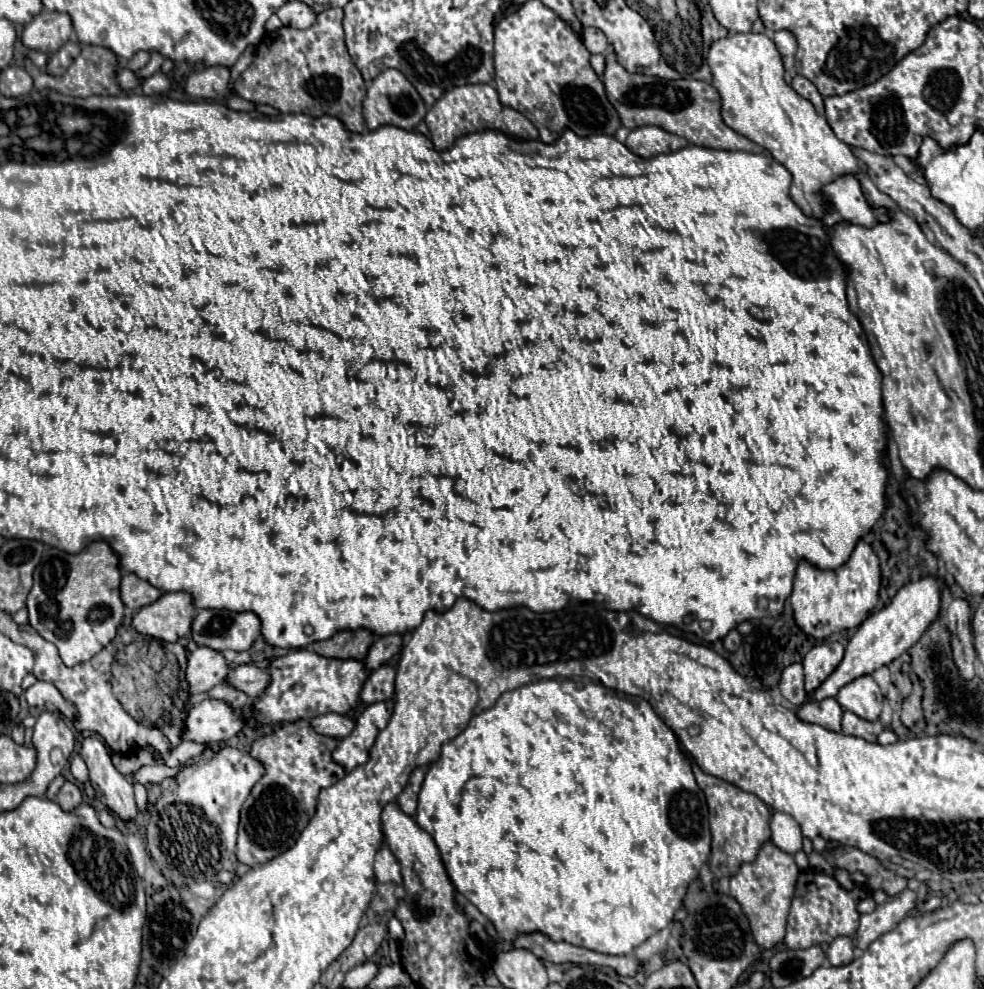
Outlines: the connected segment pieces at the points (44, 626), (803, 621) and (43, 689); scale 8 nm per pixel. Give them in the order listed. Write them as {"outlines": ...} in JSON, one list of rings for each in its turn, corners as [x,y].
{"outlines":[[[[105,541],[91,543],[79,555],[67,555],[59,549],[49,549],[45,559],[39,563],[33,575],[33,589],[27,597],[27,611],[29,611],[29,625],[49,643],[59,649],[59,655],[67,667],[77,663],[89,661],[95,657],[117,633],[117,625],[123,619],[123,603],[119,597],[119,559],[113,549]]],[[[859,541],[851,559],[833,571],[821,571],[807,561],[801,561],[793,581],[791,605],[795,611],[797,625],[815,639],[827,639],[833,633],[859,627],[875,609],[879,601],[881,567],[873,549]]],[[[37,681],[35,685],[31,685],[31,687],[25,691],[25,699],[27,699],[27,703],[33,705],[33,707],[55,707],[55,709],[61,711],[69,721],[75,721],[75,719],[77,719],[75,705],[73,705],[71,701],[67,701],[53,683]]]]}

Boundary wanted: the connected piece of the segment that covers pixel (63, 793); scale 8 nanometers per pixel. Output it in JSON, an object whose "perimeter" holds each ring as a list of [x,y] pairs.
{"perimeter":[[[65,781],[65,785],[59,789],[57,803],[59,807],[63,807],[63,811],[73,811],[81,805],[81,791],[71,781]]]}

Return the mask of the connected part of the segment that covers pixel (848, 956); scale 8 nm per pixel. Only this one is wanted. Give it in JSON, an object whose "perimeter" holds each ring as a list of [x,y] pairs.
{"perimeter":[[[849,937],[835,939],[827,949],[827,959],[831,965],[847,965],[853,961],[853,941]]]}

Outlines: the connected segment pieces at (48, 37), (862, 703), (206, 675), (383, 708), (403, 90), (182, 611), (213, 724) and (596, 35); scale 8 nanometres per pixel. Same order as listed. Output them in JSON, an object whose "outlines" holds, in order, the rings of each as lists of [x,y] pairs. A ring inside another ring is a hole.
{"outlines":[[[[43,9],[39,15],[35,15],[35,19],[25,25],[21,41],[27,49],[51,55],[69,41],[71,31],[71,17],[67,13]]],[[[863,675],[837,693],[837,703],[861,719],[877,721],[883,709],[883,693],[871,675]]],[[[197,647],[187,657],[185,679],[189,683],[189,695],[207,693],[211,687],[225,681],[229,673],[229,665],[221,657],[221,653],[209,647]]],[[[381,701],[369,705],[357,719],[357,725],[351,735],[339,741],[337,749],[333,751],[335,763],[345,767],[345,771],[363,765],[369,759],[369,749],[375,743],[379,731],[389,723],[393,711],[393,701]]],[[[385,69],[383,73],[379,73],[371,81],[367,89],[367,97],[363,101],[363,117],[371,131],[379,129],[381,125],[393,125],[405,131],[413,131],[419,125],[419,121],[425,119],[425,113],[427,113],[425,101],[399,69]]],[[[165,593],[133,615],[133,629],[161,641],[177,641],[191,629],[193,601],[189,593]]],[[[205,699],[189,709],[181,737],[195,743],[219,743],[237,735],[241,725],[241,717],[227,703]]],[[[585,27],[583,29],[583,43],[589,49],[589,53],[607,53],[609,51],[609,41],[603,35],[603,31],[595,27]]]]}

